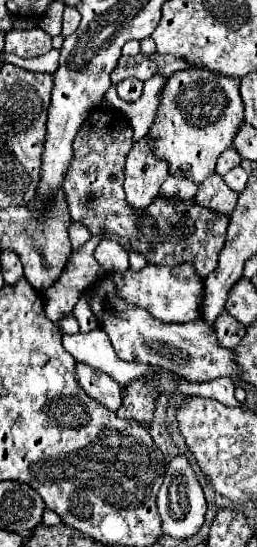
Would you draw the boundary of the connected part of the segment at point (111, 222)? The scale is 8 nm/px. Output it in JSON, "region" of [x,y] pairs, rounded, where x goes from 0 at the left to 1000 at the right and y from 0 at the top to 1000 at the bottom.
{"region":[[[393,196],[323,225],[284,258],[292,291],[245,335],[276,404],[323,408],[362,430],[479,437],[595,484],[681,488],[704,481],[751,481],[759,495],[798,510],[844,488],[844,466],[875,444],[891,393],[782,378],[759,367],[665,367],[650,360],[611,360],[556,386],[502,378],[471,327],[510,265],[518,236],[486,210],[447,196]]]}

